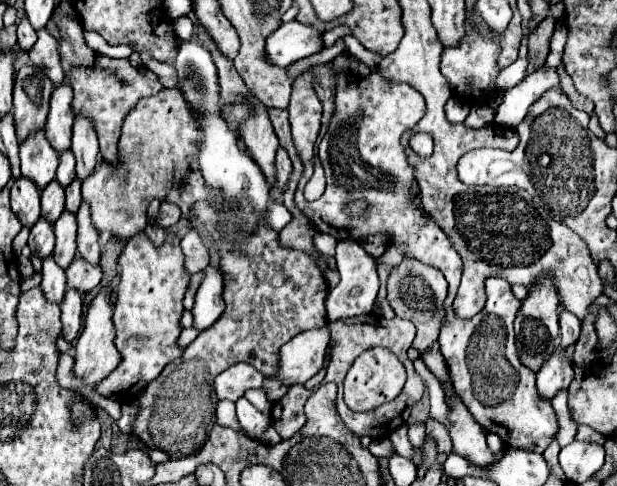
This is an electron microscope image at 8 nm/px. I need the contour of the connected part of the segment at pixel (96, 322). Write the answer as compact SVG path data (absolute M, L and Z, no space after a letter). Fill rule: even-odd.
M111 286L107 288L101 288L101 292L91 300L89 304L89 310L87 310L87 316L85 316L85 326L83 326L83 332L81 336L77 338L77 344L75 344L75 374L81 376L91 388L95 388L95 384L99 380L103 380L111 370L113 366L119 364L119 352L117 348L113 346L113 338L115 338L115 330L113 330L113 306L109 302L109 294L111 294Z

